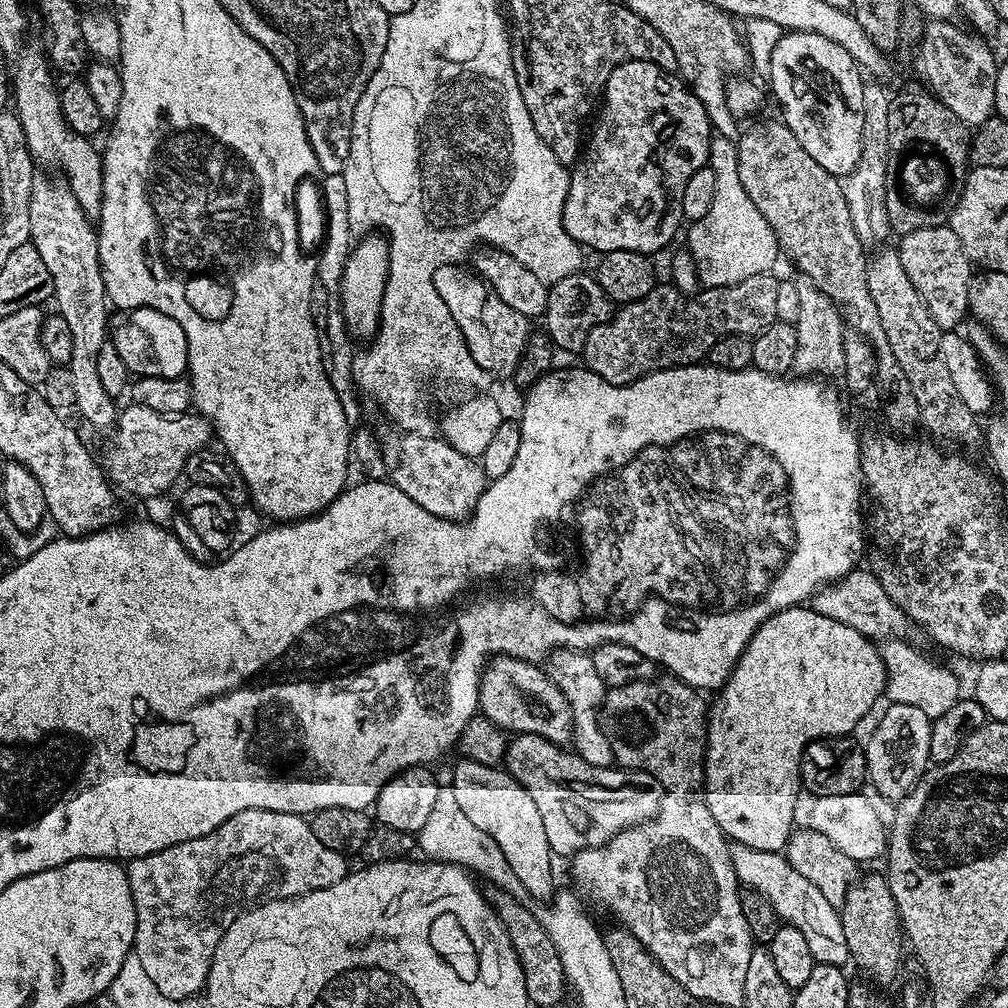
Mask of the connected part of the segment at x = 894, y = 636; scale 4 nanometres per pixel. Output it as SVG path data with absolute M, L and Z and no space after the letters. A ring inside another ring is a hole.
M853 570L838 581L825 583L812 597L810 607L826 618L834 618L834 622L842 622L842 626L858 630L858 634L867 636L873 642L904 640L910 629L908 615L892 601L886 590L882 590L882 582L878 582L873 572L860 571Z

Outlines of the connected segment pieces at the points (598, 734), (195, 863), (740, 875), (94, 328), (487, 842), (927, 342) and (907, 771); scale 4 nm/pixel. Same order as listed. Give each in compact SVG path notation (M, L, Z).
M575 648L555 649L547 653L546 673L557 684L558 690L565 695L572 711L571 743L574 745L576 755L590 762L590 766L613 767L612 747L602 723L606 686L602 678L598 678L598 670L594 670L591 655L587 651Z
M257 808L242 810L238 814L234 814L234 818L226 818L226 822L222 822L222 826L210 830L210 834L202 834L202 838L190 838L190 842L171 844L166 846L166 850L158 850L154 854L146 854L142 858L127 861L126 871L130 882L130 894L134 898L134 910L136 911L134 954L138 958L138 962L142 962L142 967L146 969L146 975L150 977L150 982L154 982L154 986L158 986L158 990L163 996L175 1000L187 1000L195 997L199 993L196 991L199 988L201 991L208 983L208 975L212 969L212 955L218 942L222 942L222 934L228 929L230 922L234 922L234 918L238 918L246 909L261 903L261 901L290 900L294 896L304 896L307 892L334 886L334 882L338 882L343 876L348 875L350 871L348 863L349 861L339 852L330 850L330 846L318 842L311 823L305 817L274 810L258 810Z
M733 843L728 853L734 866L734 874L745 889L762 894L774 906L783 923L802 930L806 942L810 946L810 954L817 964L849 963L846 934L842 930L842 922L837 905L826 902L826 894L810 882L794 866L790 866L787 855L766 850L750 850L750 846Z
M37 179L32 185L30 194L30 242L42 254L42 262L46 262L46 270L52 276L54 289L55 311L66 318L66 326L70 326L70 338L74 347L70 350L70 362L66 365L70 370L74 385L74 398L76 399L75 411L80 411L80 416L92 428L111 429L116 423L118 415L117 401L102 387L98 379L98 350L109 343L108 321L110 319L110 301L104 291L104 270L100 267L98 254L98 235L93 221L78 206L78 198L68 188L67 183L51 184L48 180Z
M441 787L438 799L434 801L434 811L426 821L426 826L418 833L418 848L425 857L441 864L458 864L469 873L486 876L493 887L513 894L521 891L518 874L510 870L510 862L506 862L506 854L502 854L498 842L486 834L486 830L478 830L470 818L466 818L462 806L458 806L458 798L454 798L451 787Z
M895 247L884 248L876 257L873 255L868 260L866 281L869 282L870 295L878 306L882 325L887 338L890 338L898 366L902 366L902 371L914 390L920 407L920 424L923 431L928 431L929 437L937 436L932 437L937 441L945 440L940 441L945 445L965 444L966 447L972 448L979 440L981 443L982 428L976 425L977 413L972 412L970 406L966 406L954 386L954 378L950 378L948 360L942 350L945 333L938 326L938 322L934 322L930 310L926 310L918 290L914 290L914 282L910 282L910 277L900 261L899 251Z
M889 703L880 716L872 737L866 740L864 753L868 763L868 780L886 799L899 802L920 781L930 761L932 720L918 706Z

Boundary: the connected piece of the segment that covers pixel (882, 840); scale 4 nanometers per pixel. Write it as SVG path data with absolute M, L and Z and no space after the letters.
M860 792L850 794L830 794L829 796L814 796L801 794L796 797L794 806L796 828L809 828L818 834L826 834L842 854L851 860L863 862L872 860L887 853L887 833L871 802Z

